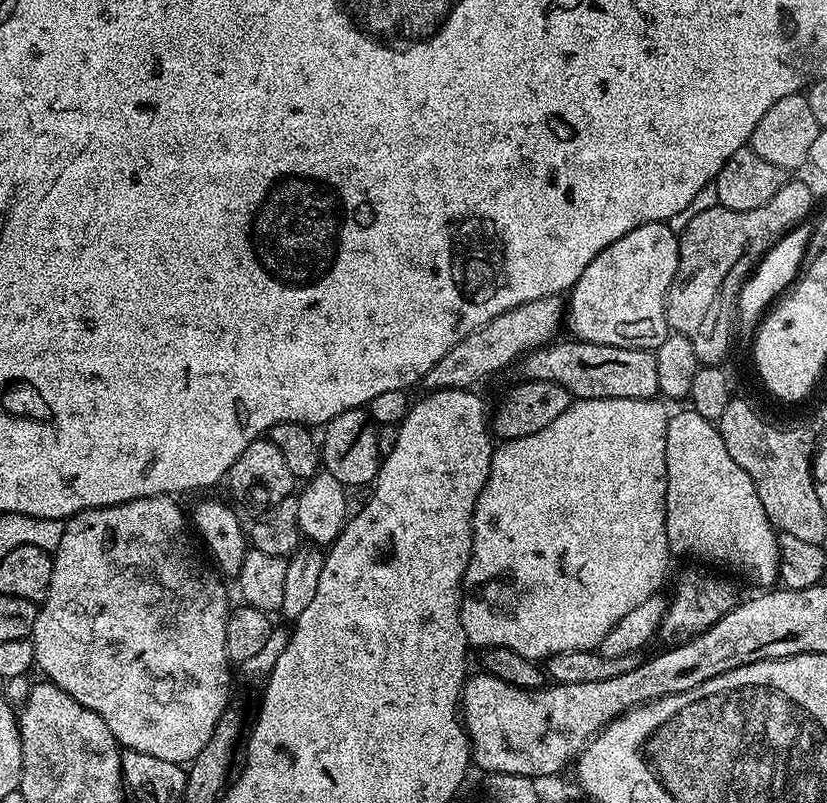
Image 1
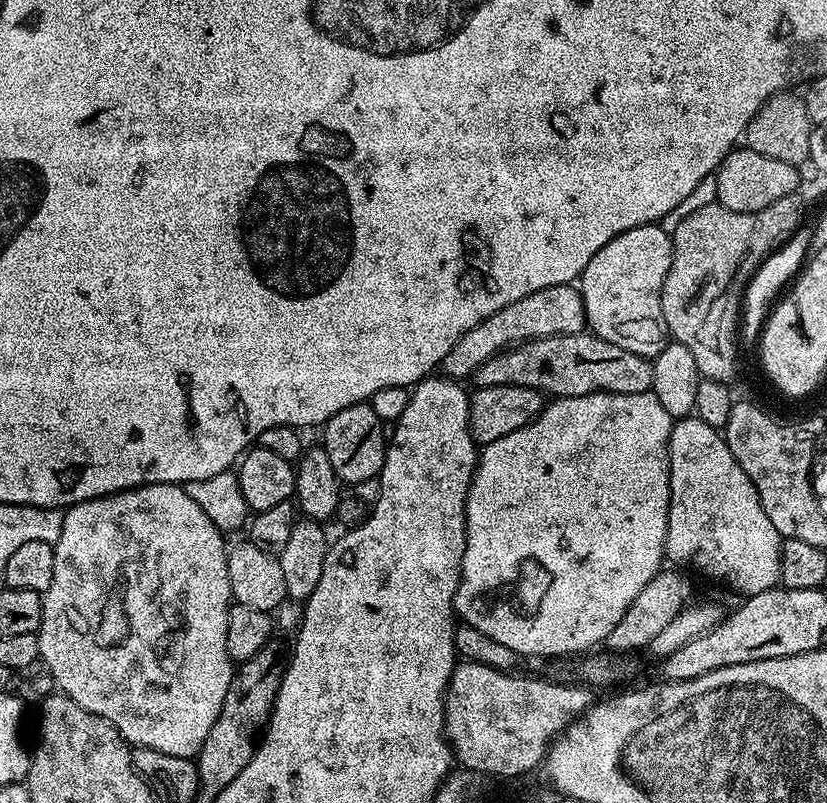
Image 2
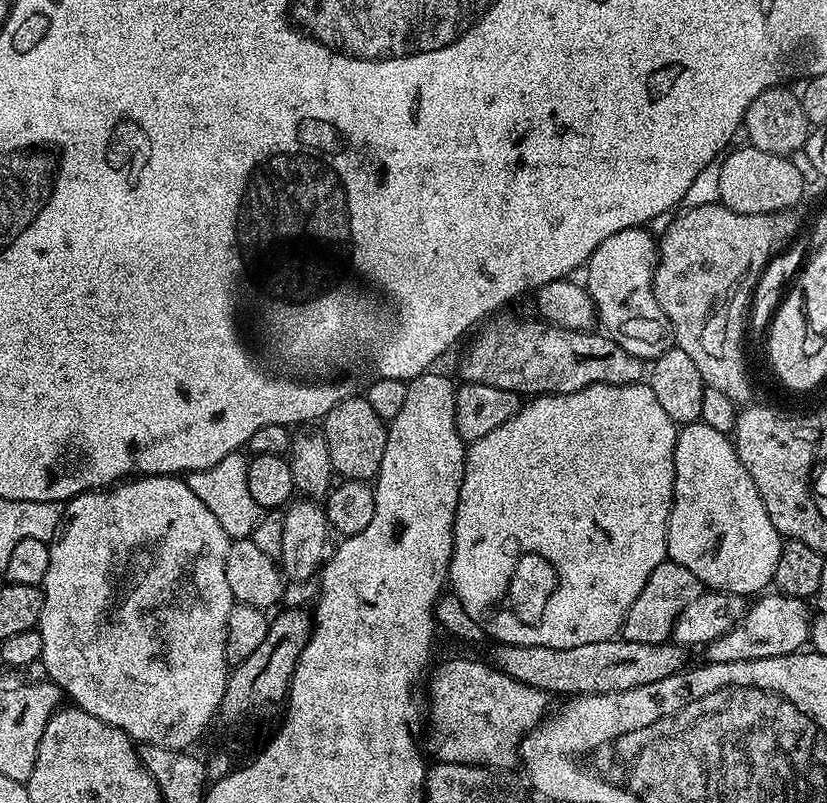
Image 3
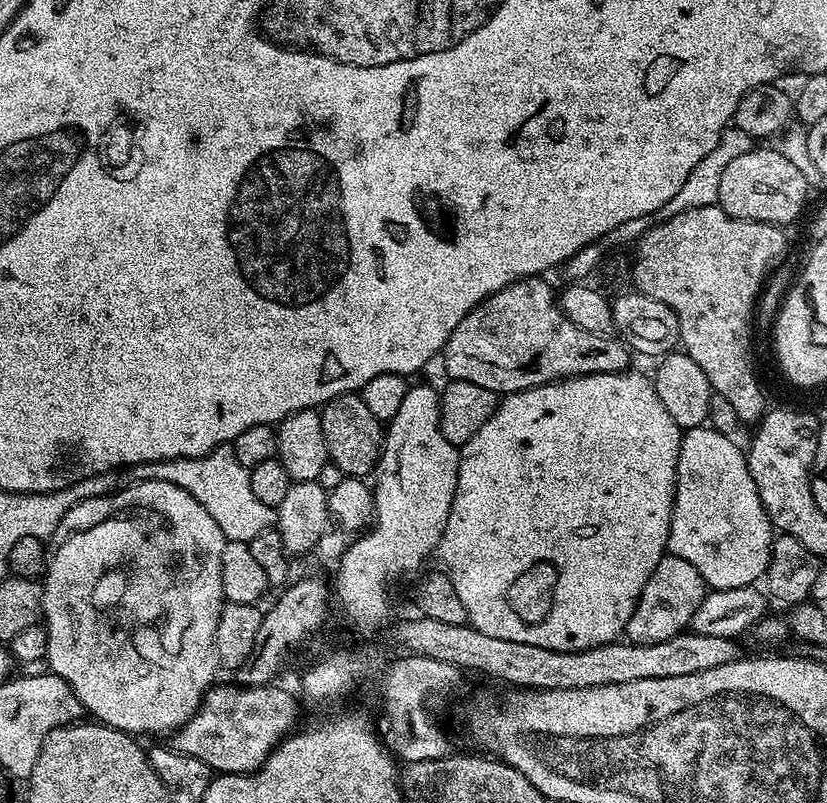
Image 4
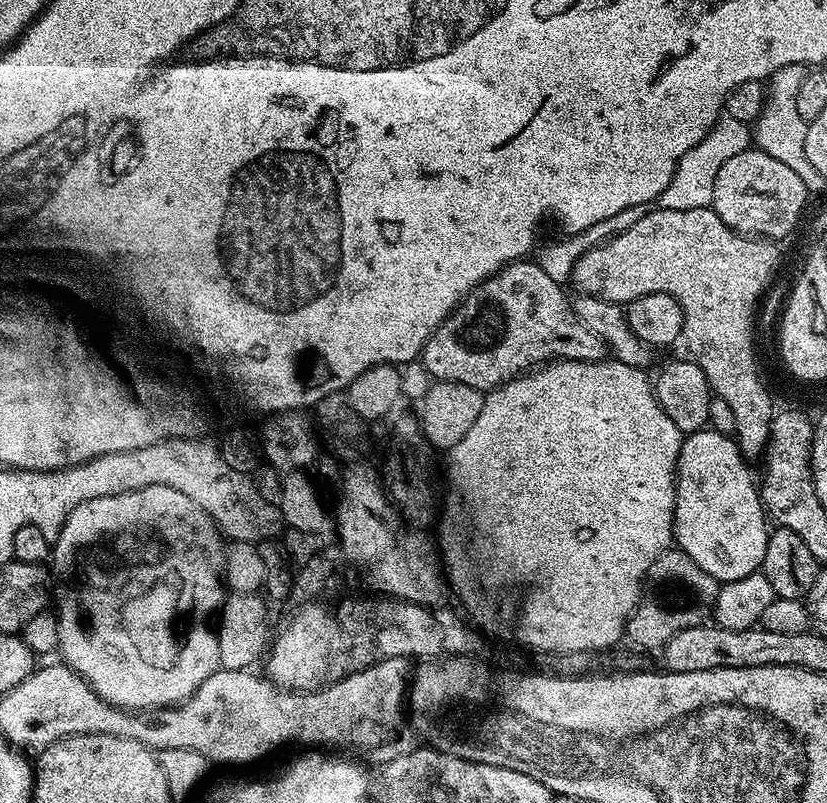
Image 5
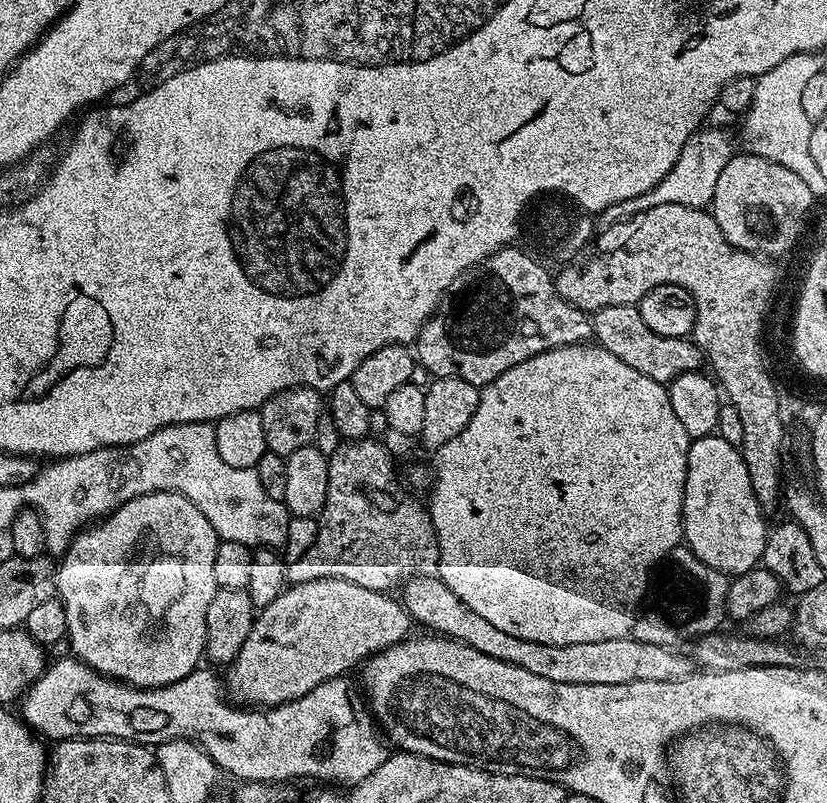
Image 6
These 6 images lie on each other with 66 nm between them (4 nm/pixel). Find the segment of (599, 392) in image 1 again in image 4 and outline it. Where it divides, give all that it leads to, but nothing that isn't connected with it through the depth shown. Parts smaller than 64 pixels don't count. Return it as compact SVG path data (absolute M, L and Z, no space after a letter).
M527 276L472 308L444 343L442 361L451 379L474 382L497 394L521 392L567 376L614 374L629 367L627 347L615 335L596 336L566 318L547 279Z

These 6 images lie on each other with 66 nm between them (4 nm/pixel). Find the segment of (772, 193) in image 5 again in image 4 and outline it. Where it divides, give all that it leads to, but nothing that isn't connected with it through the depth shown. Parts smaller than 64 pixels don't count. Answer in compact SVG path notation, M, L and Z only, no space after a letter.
M755 146L749 153L741 154L734 158L724 170L718 187L718 207L726 214L734 218L743 220L753 220L754 222L766 222L767 224L778 224L789 226L800 216L800 211L804 208L804 203L808 200L810 185L806 178L802 178L802 170L790 162L780 153L779 147L764 148L768 146Z

